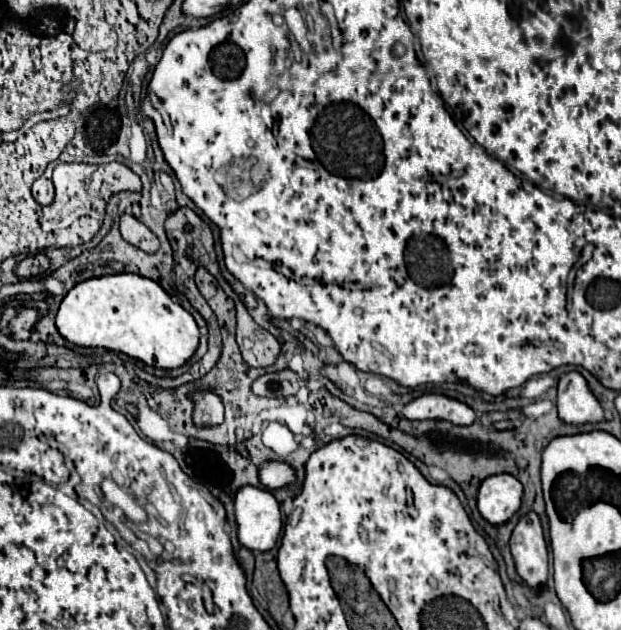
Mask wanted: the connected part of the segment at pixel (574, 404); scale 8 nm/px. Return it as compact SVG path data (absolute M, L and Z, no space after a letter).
M570 371L558 381L558 417L564 423L578 425L604 421L600 403L578 371Z

